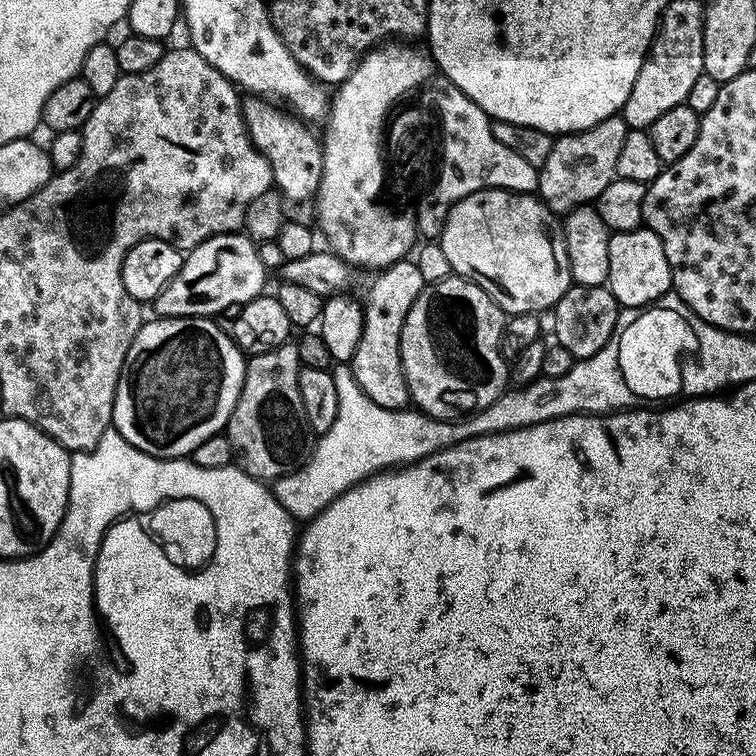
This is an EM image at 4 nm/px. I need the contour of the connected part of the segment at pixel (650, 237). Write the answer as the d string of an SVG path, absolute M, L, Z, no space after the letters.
M647 226L625 232L612 232L610 238L610 274L607 288L612 291L621 309L639 310L669 295L672 288L672 267L666 258L662 238Z

